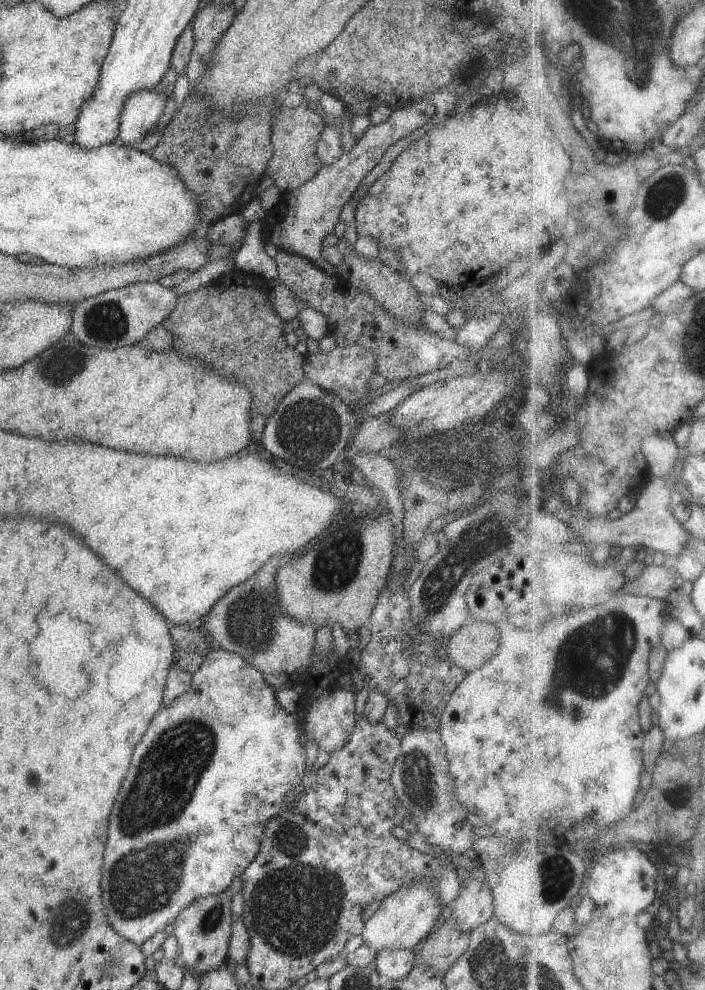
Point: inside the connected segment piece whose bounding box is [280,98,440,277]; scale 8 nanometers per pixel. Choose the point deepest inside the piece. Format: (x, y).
(315, 207)

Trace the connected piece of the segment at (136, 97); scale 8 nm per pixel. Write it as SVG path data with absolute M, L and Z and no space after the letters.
M154 88L135 92L123 106L120 115L118 142L132 147L140 144L156 126L167 99Z

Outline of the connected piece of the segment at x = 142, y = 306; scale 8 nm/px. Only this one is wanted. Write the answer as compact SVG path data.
M158 281L136 283L100 293L72 305L69 336L84 346L101 351L138 345L152 328L170 316L177 298L174 288L164 287Z

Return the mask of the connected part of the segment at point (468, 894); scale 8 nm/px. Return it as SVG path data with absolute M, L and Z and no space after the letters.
M473 879L469 884L464 885L460 880L461 889L455 901L446 909L446 916L454 918L461 931L470 932L477 929L481 924L487 923L494 918L494 903L491 890L487 883L481 883Z

